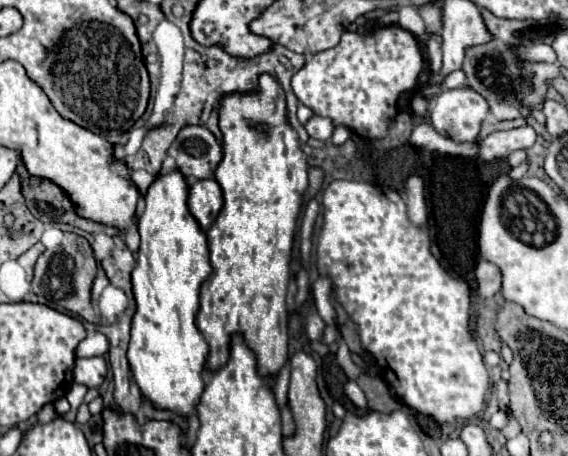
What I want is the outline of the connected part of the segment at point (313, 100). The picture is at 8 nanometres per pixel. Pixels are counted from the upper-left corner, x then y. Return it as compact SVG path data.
M377 26L369 34L347 30L337 46L311 56L293 76L291 86L305 106L333 118L335 126L349 126L365 138L381 138L397 114L399 94L415 88L423 64L417 38L401 26Z

